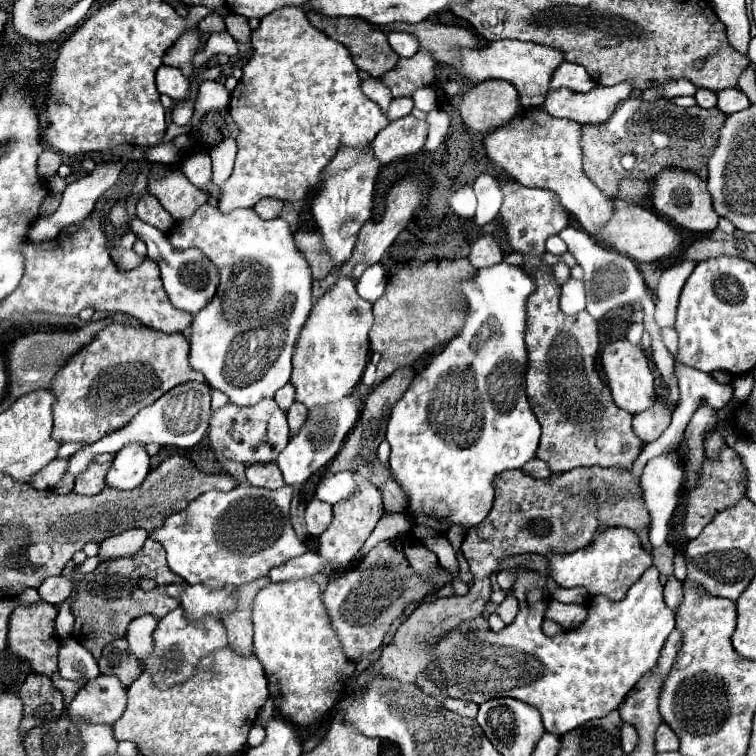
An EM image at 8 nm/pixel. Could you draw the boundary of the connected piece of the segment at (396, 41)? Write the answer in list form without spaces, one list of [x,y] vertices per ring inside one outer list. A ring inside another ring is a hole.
[[[392,31],[388,35],[388,41],[392,45],[392,49],[401,58],[410,58],[420,49],[420,43],[414,35],[408,35],[404,31]]]

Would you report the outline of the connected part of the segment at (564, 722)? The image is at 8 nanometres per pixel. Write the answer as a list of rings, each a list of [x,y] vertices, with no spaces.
[[[652,565],[644,571],[644,575],[630,587],[628,595],[622,601],[608,601],[606,597],[592,597],[588,603],[588,617],[572,631],[564,631],[556,637],[548,637],[540,629],[540,605],[532,605],[532,597],[542,595],[542,581],[546,581],[546,573],[532,571],[528,567],[512,567],[504,569],[515,573],[516,581],[512,593],[516,595],[520,607],[514,623],[506,625],[498,635],[488,631],[474,631],[462,635],[460,629],[454,629],[442,637],[442,641],[434,649],[434,661],[438,661],[442,675],[448,681],[446,695],[458,697],[474,703],[484,703],[494,697],[514,697],[532,707],[536,707],[542,715],[548,733],[562,737],[564,733],[580,727],[590,719],[606,717],[610,711],[618,709],[624,701],[626,693],[634,687],[634,683],[654,667],[664,647],[664,641],[674,629],[674,611],[662,599],[662,585],[658,579],[658,569]]]

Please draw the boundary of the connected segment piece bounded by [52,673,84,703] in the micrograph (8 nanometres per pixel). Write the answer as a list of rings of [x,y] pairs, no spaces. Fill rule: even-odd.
[[[58,673],[52,675],[52,683],[54,683],[56,689],[62,691],[62,695],[64,695],[64,703],[72,701],[72,697],[76,695],[76,691],[84,685],[84,681],[68,681],[68,679],[62,679]]]

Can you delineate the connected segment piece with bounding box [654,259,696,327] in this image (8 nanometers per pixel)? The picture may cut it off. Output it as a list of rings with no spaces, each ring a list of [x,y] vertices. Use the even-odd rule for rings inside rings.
[[[686,259],[676,263],[674,267],[668,267],[658,283],[656,291],[656,323],[660,327],[674,327],[674,317],[676,317],[676,307],[678,307],[678,295],[682,291],[684,281],[694,269],[694,261]]]

